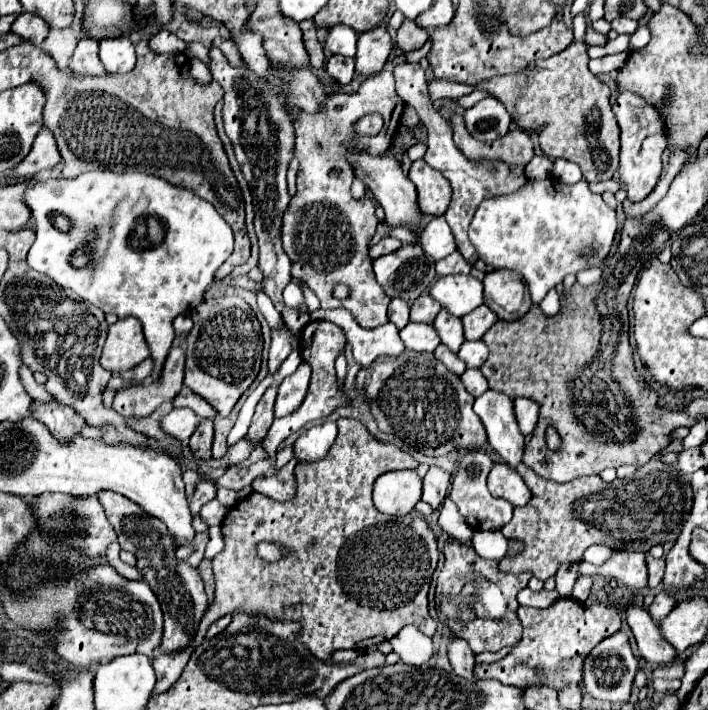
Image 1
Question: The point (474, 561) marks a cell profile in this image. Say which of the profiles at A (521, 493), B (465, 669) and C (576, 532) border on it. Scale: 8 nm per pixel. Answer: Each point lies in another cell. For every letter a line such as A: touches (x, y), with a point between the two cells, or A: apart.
A: apart
B: touches (465, 641)
C: touches (513, 573)

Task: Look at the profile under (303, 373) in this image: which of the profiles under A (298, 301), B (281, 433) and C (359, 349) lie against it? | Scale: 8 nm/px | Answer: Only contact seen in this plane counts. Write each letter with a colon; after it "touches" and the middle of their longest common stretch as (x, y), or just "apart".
A: apart
B: touches (306, 391)
C: apart

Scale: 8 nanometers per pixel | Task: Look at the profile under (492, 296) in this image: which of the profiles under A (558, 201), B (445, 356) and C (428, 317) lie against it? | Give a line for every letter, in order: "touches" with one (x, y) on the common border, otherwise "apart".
A: touches (523, 279)
B: apart
C: apart

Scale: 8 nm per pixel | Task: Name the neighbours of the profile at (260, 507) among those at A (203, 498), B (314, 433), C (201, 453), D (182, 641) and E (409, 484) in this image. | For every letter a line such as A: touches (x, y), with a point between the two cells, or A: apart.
A: apart
B: touches (327, 452)
C: apart
D: touches (192, 639)
E: touches (372, 491)

